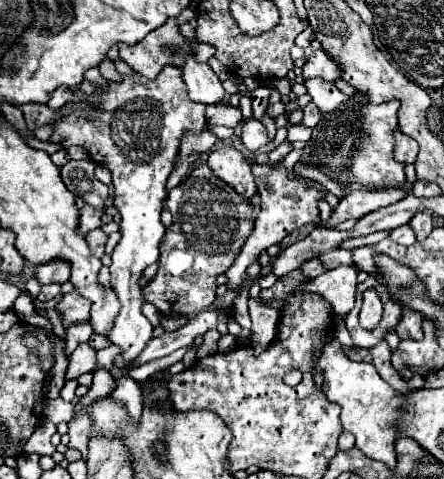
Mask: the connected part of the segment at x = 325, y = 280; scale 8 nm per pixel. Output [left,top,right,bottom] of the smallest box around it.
[297,265,359,317]

